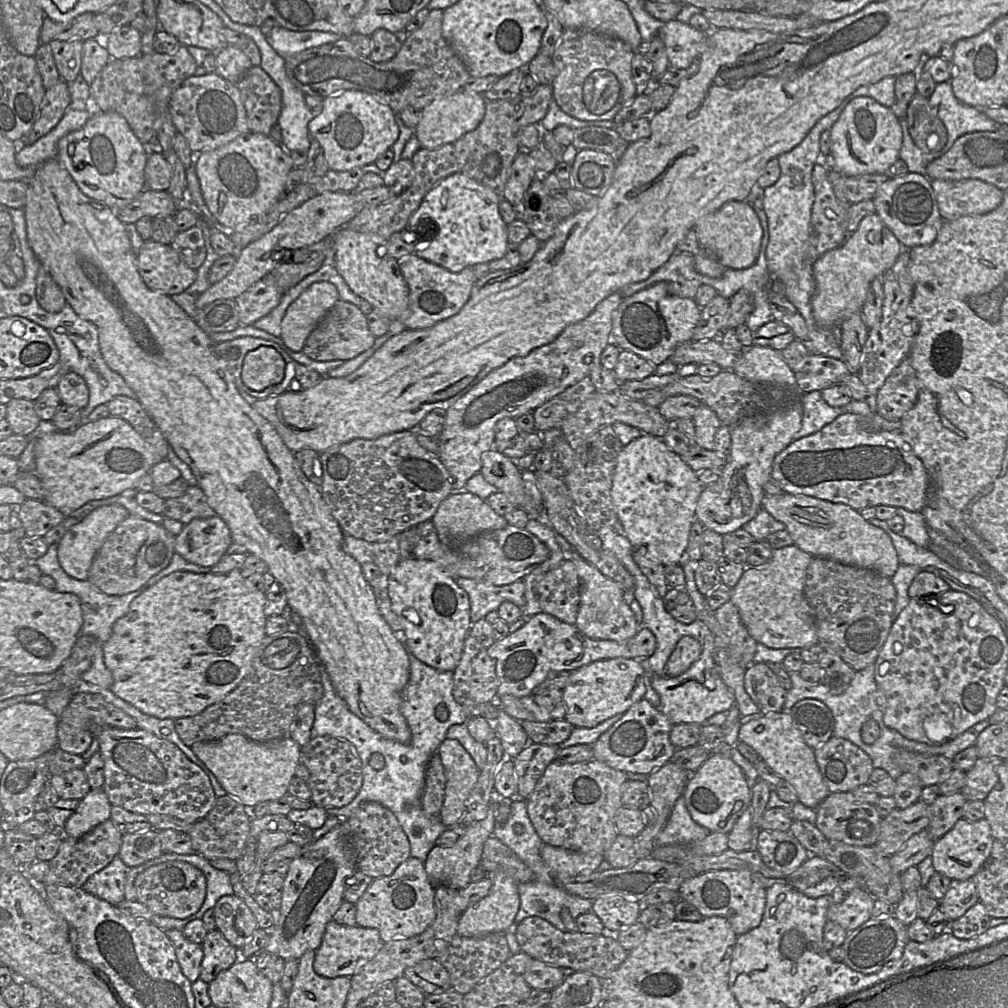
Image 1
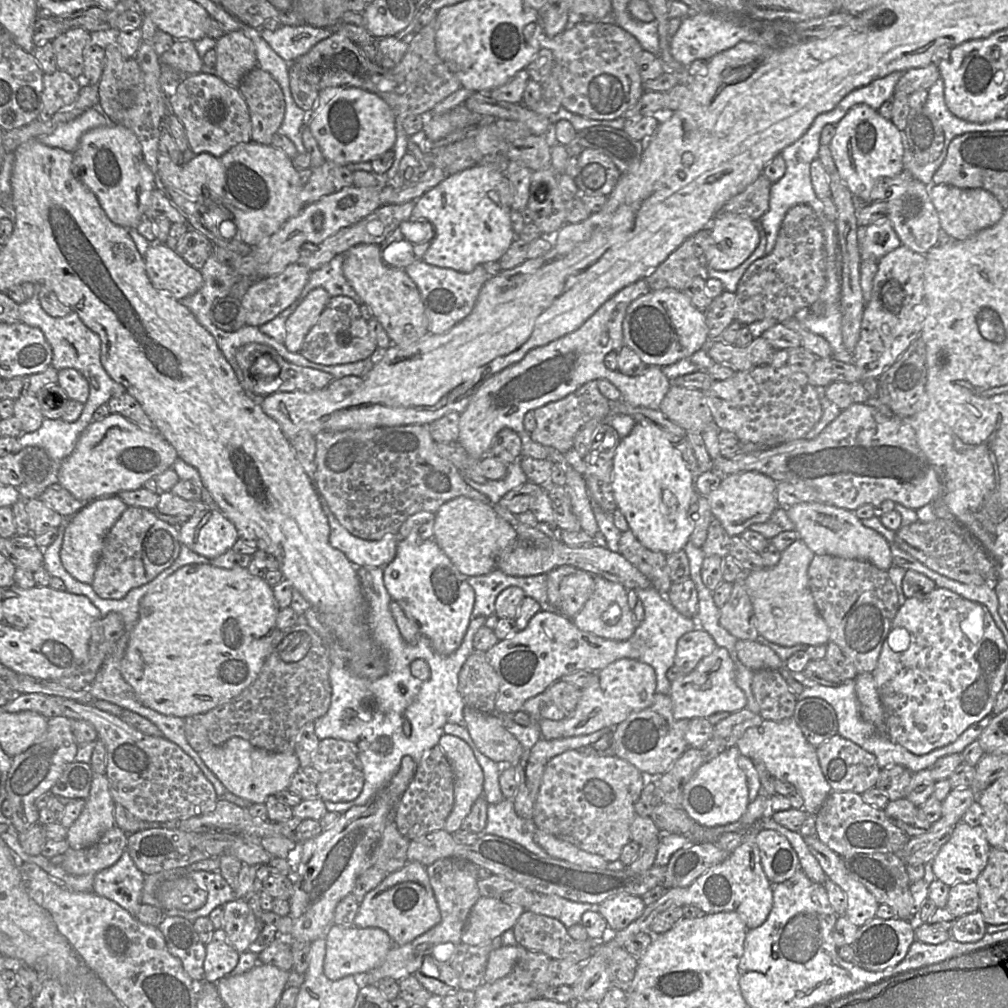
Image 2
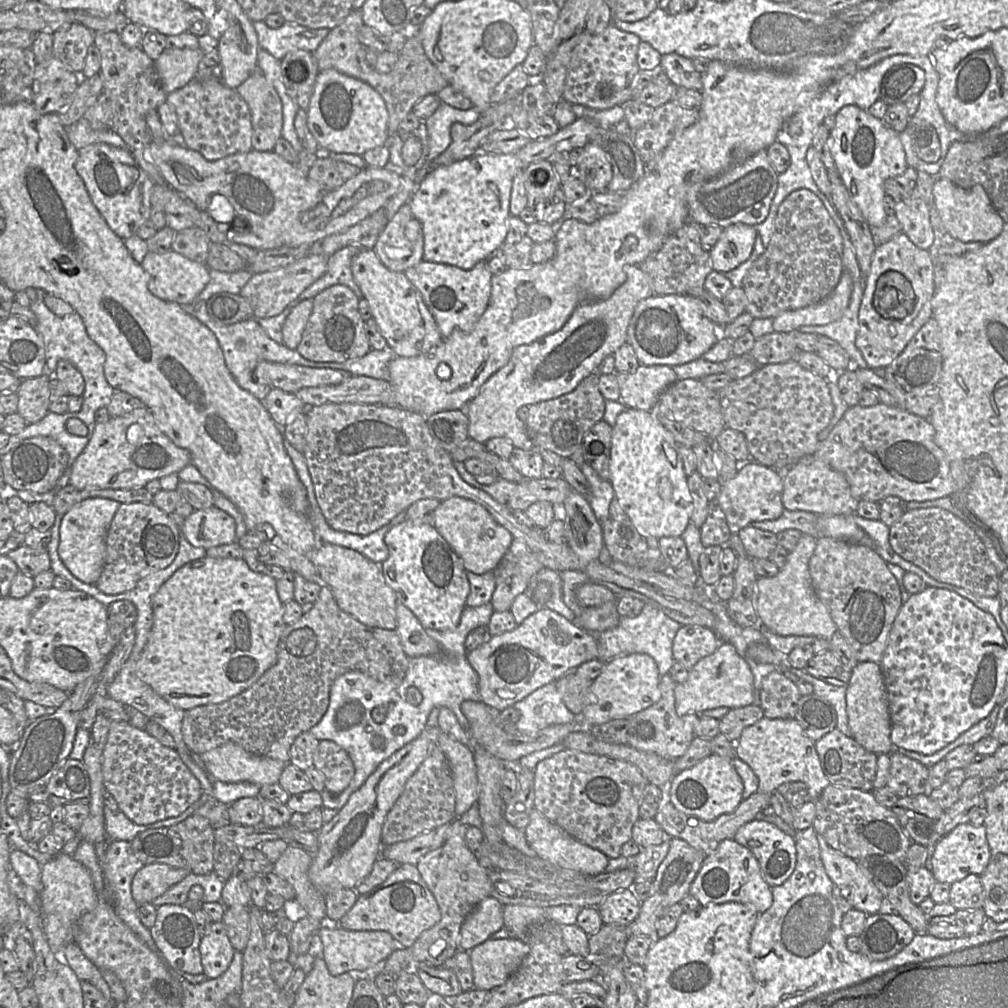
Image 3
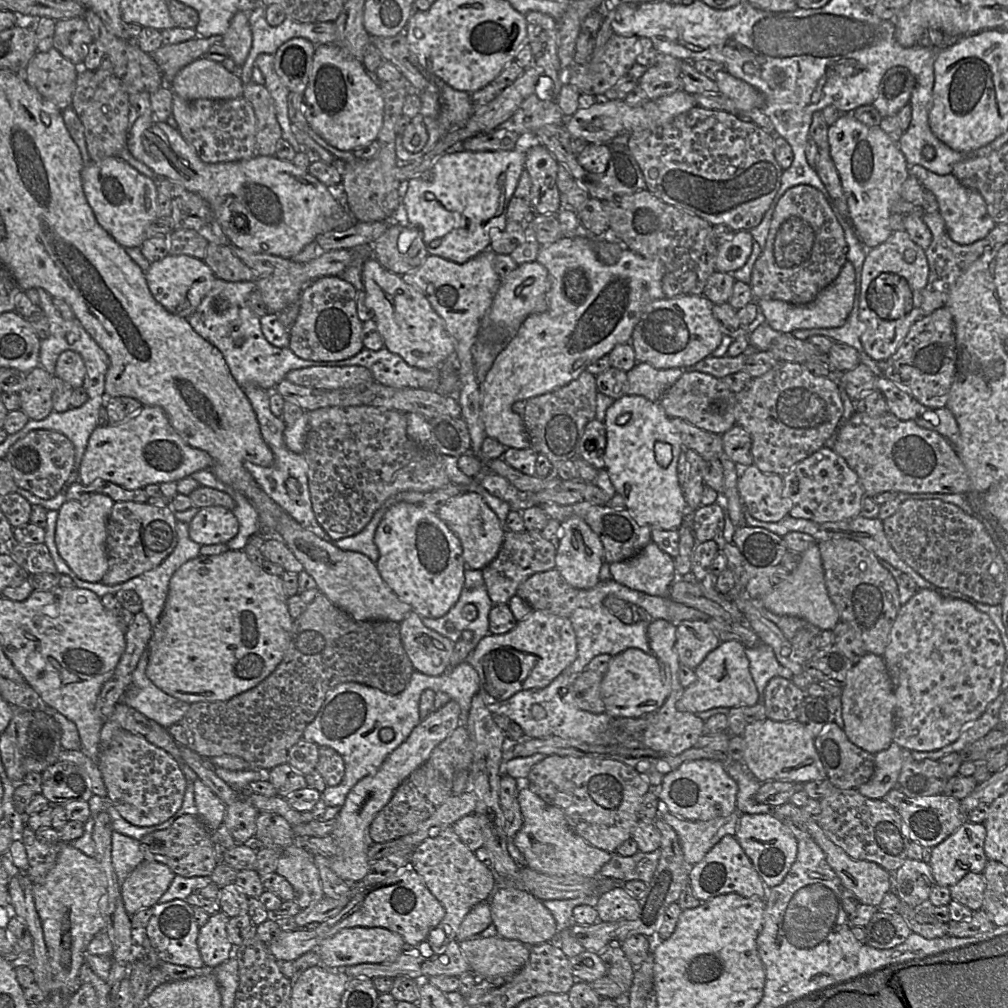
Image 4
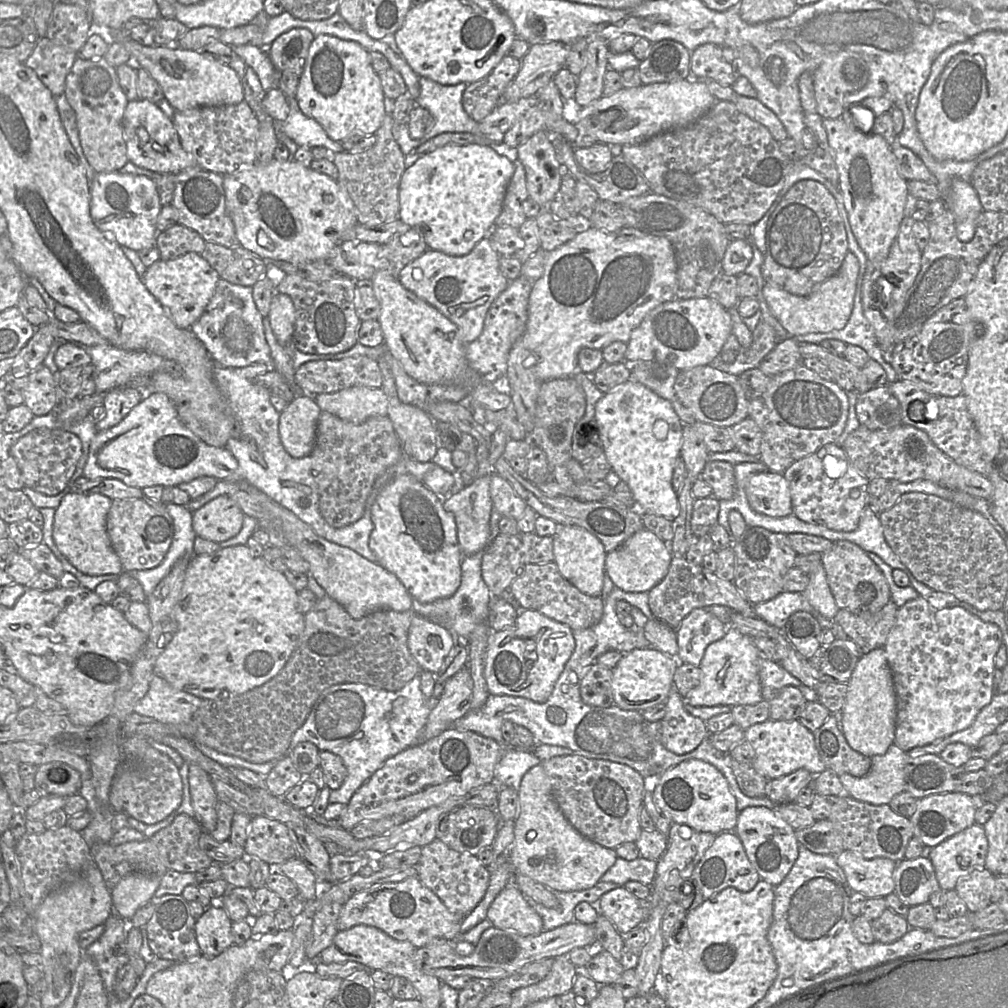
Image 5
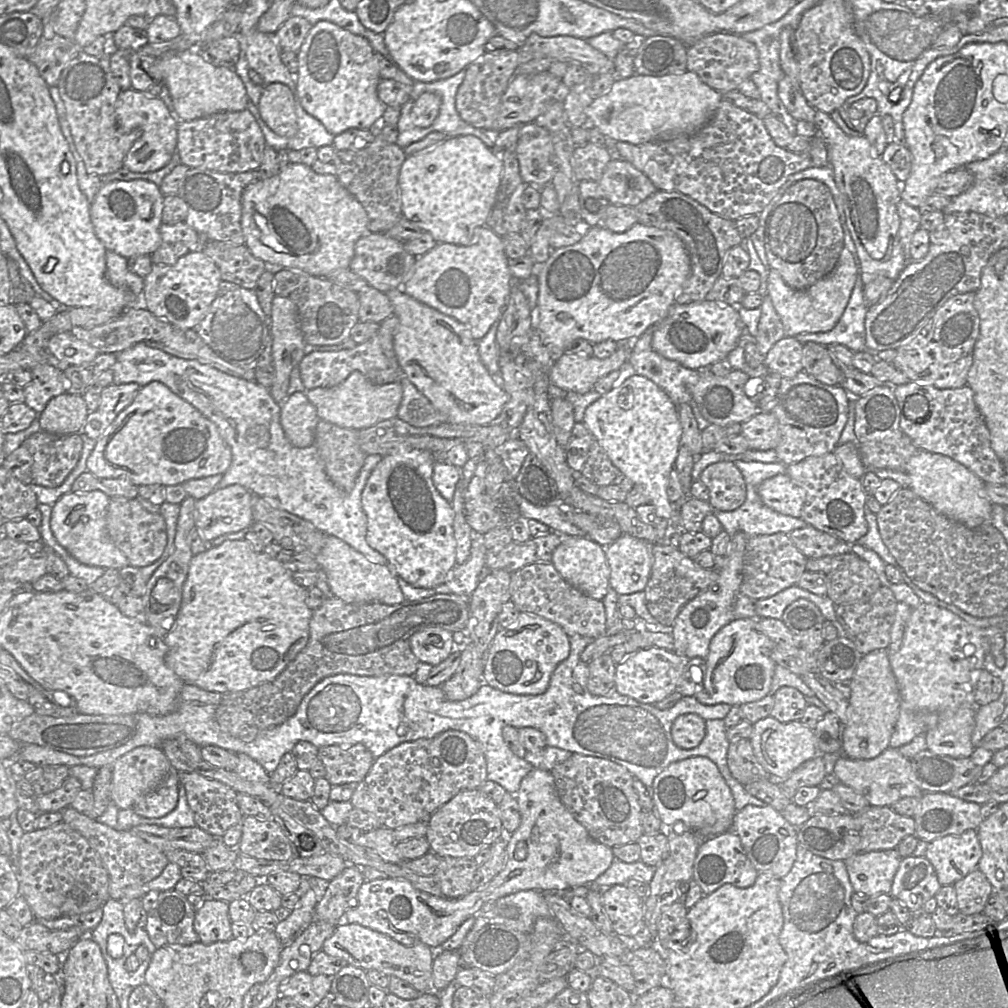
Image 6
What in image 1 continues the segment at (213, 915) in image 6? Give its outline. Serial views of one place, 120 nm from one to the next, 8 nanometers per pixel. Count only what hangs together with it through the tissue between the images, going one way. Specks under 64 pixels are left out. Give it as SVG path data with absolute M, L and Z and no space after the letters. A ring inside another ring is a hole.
M218 930L208 932L202 943L204 957L200 967L200 980L209 984L219 973L232 967L237 961L245 961L247 959L241 957L240 949L234 947L229 941L225 939L222 933Z

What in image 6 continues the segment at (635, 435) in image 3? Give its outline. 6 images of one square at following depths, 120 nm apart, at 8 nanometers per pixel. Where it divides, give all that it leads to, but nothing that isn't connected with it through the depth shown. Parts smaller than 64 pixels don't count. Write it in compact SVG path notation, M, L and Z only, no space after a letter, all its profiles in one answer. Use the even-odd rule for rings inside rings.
M625 362L615 387L586 408L582 422L613 465L634 484L646 487L656 513L667 520L675 519L679 525L679 512L667 495L670 473L681 445L682 428L677 406L652 380L629 373L630 370L630 363Z

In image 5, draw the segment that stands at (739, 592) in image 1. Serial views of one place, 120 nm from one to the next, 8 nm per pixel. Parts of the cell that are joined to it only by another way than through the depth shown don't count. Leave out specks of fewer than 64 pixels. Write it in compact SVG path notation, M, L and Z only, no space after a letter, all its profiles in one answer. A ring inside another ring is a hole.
M822 563L809 573L809 584L802 594L821 615L834 619L839 607L831 593Z

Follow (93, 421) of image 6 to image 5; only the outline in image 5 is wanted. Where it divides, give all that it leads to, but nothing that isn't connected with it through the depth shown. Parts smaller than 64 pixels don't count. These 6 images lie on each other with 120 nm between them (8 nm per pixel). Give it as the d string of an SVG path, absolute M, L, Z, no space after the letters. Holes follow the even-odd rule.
M135 387L114 388L104 395L105 416L95 423L97 431L103 431L118 424L145 395Z

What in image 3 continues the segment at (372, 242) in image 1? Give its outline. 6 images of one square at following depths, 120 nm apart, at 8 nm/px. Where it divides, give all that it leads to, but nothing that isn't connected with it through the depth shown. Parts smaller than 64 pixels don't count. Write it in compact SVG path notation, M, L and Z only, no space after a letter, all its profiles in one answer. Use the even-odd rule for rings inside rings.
M374 248L361 249L351 261L354 280L368 305L380 334L395 356L414 357L437 347L444 340L436 321L422 299L420 291L404 272L388 269L378 258Z

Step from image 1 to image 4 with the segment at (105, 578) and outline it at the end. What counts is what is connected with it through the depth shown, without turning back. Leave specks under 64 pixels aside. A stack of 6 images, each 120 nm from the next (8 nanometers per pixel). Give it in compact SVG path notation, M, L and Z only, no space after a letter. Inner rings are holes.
M114 502L107 521L108 569L101 583L113 586L158 567L176 546L176 522L171 506L156 507L147 502Z

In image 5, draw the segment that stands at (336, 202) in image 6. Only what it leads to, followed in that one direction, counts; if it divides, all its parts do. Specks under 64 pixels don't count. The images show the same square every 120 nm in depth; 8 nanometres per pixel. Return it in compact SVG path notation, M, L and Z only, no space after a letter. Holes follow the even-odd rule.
M273 159L267 164L255 163L253 165L244 166L233 173L223 175L223 187L225 191L226 211L234 223L235 233L240 242L240 246L267 262L286 261L289 263L310 263L316 260L327 260L334 248L340 244L340 236L342 233L358 224L355 205L346 189L338 180L334 180L326 174L306 167L294 159L288 159L286 161ZM259 230L263 230L271 239L273 242L273 249L268 250L257 243L257 233Z

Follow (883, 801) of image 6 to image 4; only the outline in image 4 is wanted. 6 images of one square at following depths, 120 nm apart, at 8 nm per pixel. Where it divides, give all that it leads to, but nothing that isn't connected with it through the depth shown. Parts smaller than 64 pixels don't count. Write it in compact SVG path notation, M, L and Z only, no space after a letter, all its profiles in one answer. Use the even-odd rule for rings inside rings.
M892 742L888 749L875 754L875 769L872 777L857 789L861 795L880 800L896 787L902 767L902 749Z

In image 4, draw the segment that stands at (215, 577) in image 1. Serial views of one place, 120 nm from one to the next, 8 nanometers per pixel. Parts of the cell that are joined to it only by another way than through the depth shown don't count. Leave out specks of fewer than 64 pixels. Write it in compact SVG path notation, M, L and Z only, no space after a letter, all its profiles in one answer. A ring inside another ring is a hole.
M243 550L199 555L171 577L161 614L164 638L149 648L146 676L166 694L188 704L226 701L266 679L281 663L289 646L294 620L289 614L283 580L250 561Z

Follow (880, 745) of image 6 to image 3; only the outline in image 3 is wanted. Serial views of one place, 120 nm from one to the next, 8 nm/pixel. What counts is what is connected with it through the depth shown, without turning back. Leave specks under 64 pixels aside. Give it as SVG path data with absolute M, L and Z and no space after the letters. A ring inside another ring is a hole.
M858 662L852 670L846 689L846 711L851 737L858 744L877 755L890 754L894 750L884 676L879 664Z

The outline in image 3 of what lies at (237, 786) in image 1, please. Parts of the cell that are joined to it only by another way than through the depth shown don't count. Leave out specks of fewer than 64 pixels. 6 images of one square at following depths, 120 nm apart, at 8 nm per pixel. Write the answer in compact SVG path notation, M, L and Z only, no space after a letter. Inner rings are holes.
M233 742L199 755L208 775L214 781L226 783L248 781L259 786L276 784L287 764L249 753Z

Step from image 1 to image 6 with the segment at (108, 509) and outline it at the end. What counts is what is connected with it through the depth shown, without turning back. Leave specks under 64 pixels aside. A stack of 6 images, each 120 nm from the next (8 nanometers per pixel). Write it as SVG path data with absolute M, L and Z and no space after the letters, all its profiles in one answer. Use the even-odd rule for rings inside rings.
M99 490L87 493L70 491L52 505L50 526L59 544L80 563L120 570L128 566L129 561L108 534L106 515L109 502L109 496Z

